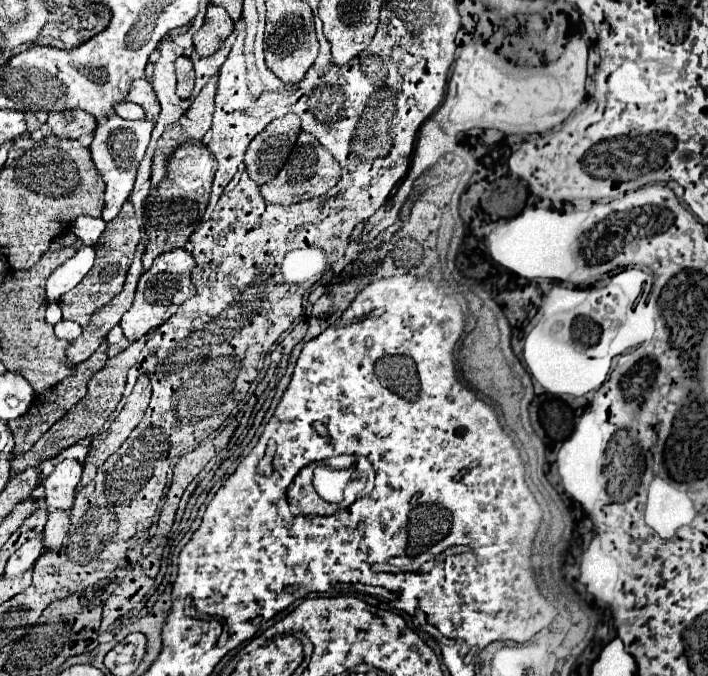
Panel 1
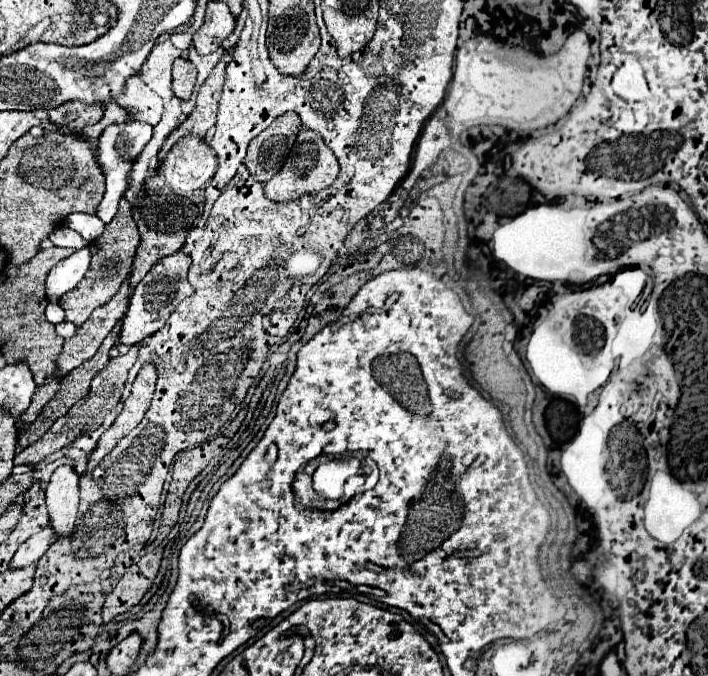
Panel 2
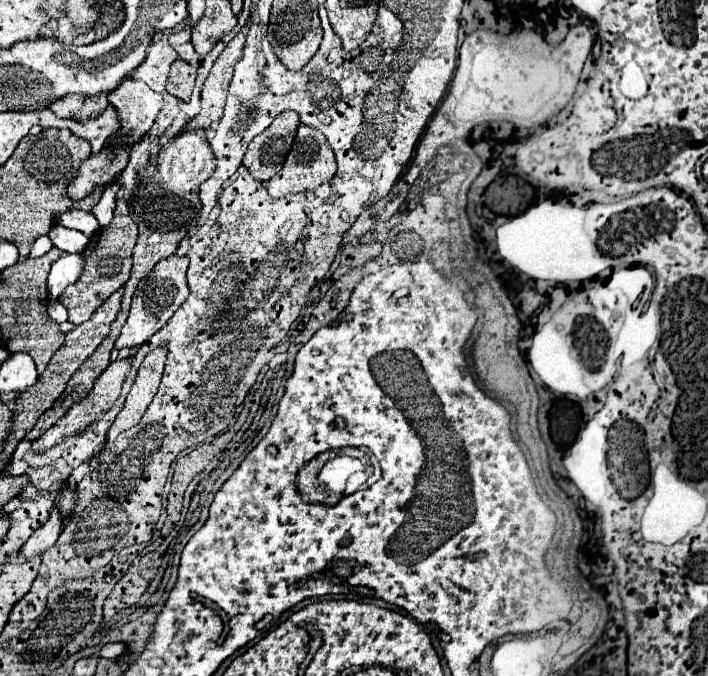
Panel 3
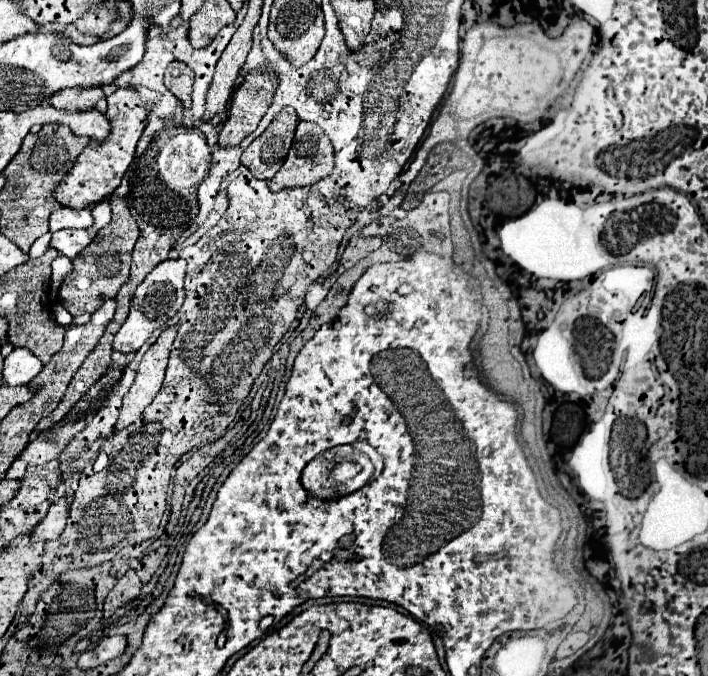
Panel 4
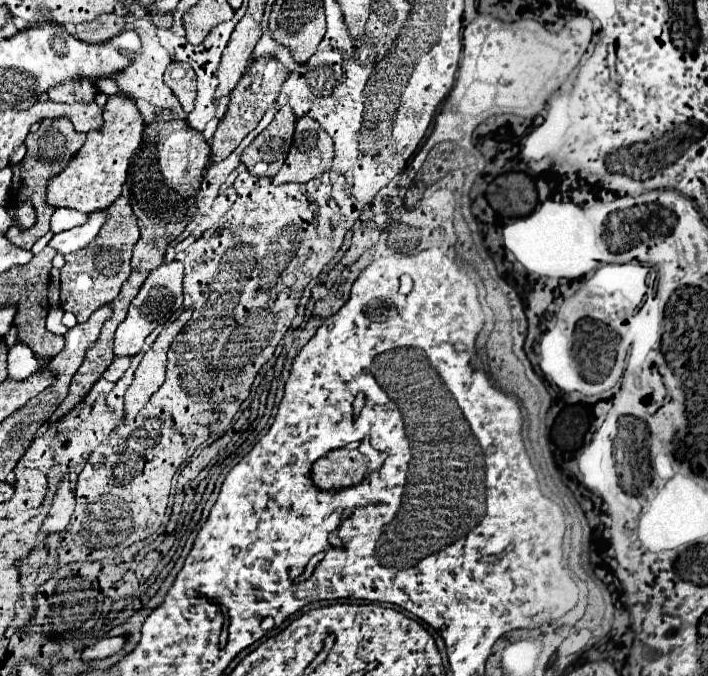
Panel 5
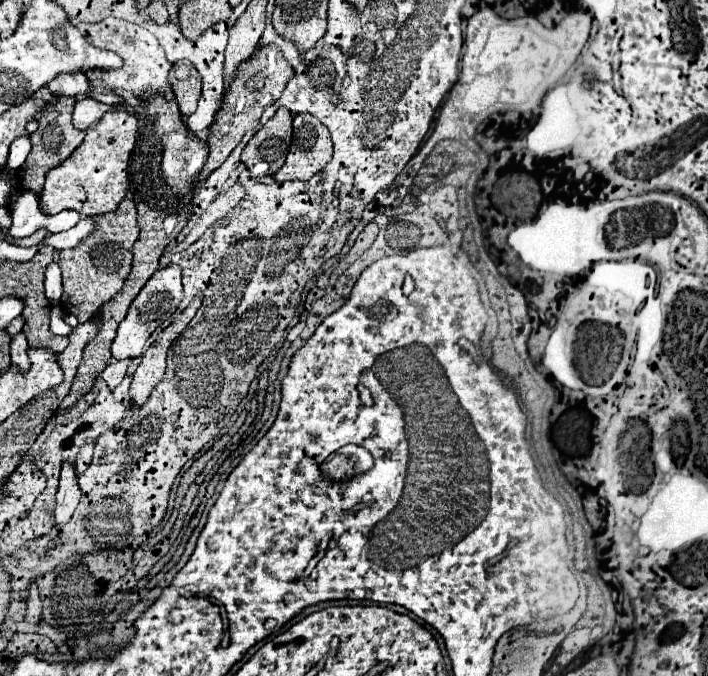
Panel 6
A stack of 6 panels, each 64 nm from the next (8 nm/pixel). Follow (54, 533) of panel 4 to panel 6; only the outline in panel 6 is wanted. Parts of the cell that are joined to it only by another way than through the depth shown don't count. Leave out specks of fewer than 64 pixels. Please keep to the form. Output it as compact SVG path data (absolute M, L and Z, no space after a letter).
M64 462L60 472L60 486L56 492L56 508L52 516L56 528L62 528L72 518L78 502L80 502L80 488L78 488L76 472L70 464Z

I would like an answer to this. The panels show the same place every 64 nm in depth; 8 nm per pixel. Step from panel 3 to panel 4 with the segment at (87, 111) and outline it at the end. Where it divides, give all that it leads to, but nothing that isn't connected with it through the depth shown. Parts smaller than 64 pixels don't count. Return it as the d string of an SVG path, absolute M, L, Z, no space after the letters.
M68 88L66 92L58 92L56 96L52 96L52 100L48 100L54 108L58 110L66 110L66 112L86 112L96 108L98 100L104 98L102 88L98 90L80 90L80 88Z

